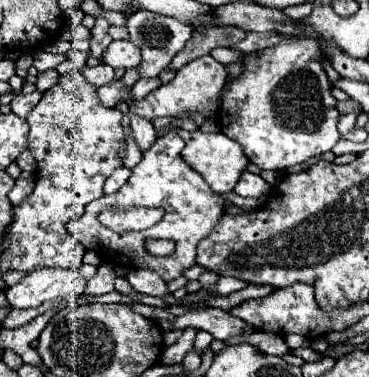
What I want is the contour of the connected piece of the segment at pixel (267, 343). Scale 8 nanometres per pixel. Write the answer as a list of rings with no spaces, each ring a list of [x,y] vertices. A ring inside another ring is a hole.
[[[256,330],[251,335],[240,335],[230,337],[224,341],[226,345],[236,345],[239,343],[249,343],[258,350],[273,356],[289,354],[290,348],[285,344],[282,336],[269,332]]]

